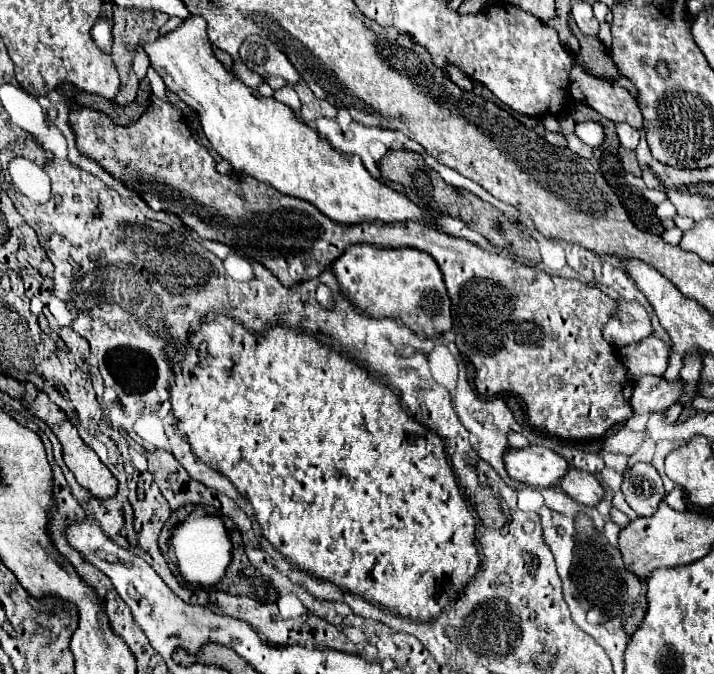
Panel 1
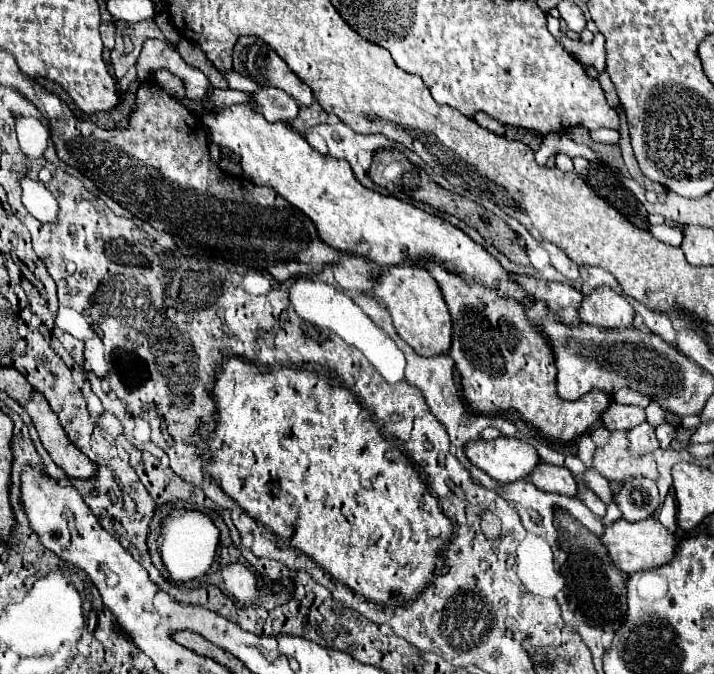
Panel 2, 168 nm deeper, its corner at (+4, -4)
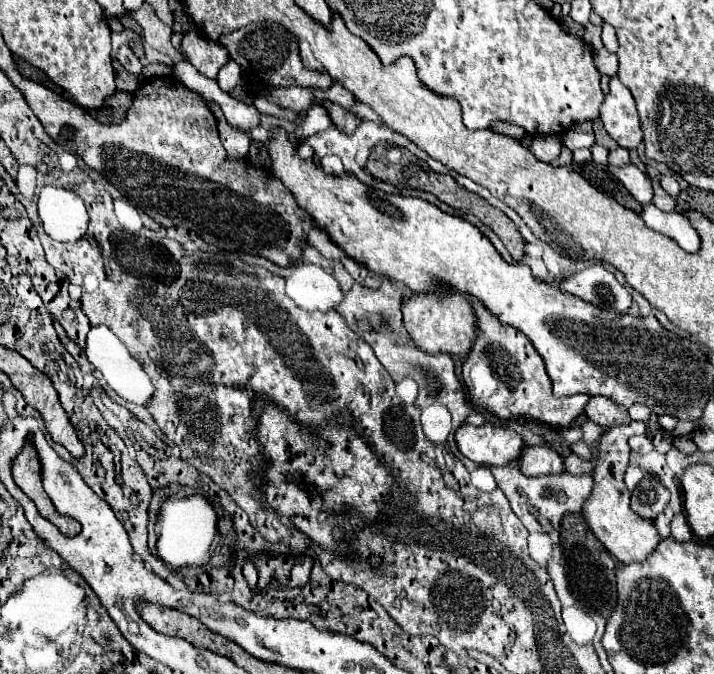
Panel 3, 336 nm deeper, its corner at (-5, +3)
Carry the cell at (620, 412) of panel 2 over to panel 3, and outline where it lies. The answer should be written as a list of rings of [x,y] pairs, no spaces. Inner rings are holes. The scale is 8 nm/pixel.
[[[591,397],[587,409],[585,409],[585,415],[601,425],[603,429],[609,429],[609,427],[617,427],[617,425],[625,425],[631,421],[629,417],[629,411],[627,407],[621,407],[621,405],[615,405],[611,399],[607,397]]]

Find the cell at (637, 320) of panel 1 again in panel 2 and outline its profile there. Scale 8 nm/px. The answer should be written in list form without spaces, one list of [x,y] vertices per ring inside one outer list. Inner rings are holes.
[[[598,286],[584,294],[584,300],[578,306],[578,316],[586,324],[602,328],[630,328],[634,308],[622,294],[608,286]]]

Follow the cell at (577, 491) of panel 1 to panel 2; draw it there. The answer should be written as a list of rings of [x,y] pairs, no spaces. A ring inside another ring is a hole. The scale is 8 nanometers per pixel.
[[[540,462],[536,464],[536,468],[530,472],[528,480],[546,492],[558,492],[558,494],[566,494],[566,496],[576,496],[576,480],[570,474],[570,470],[554,466],[554,464],[546,464]]]

